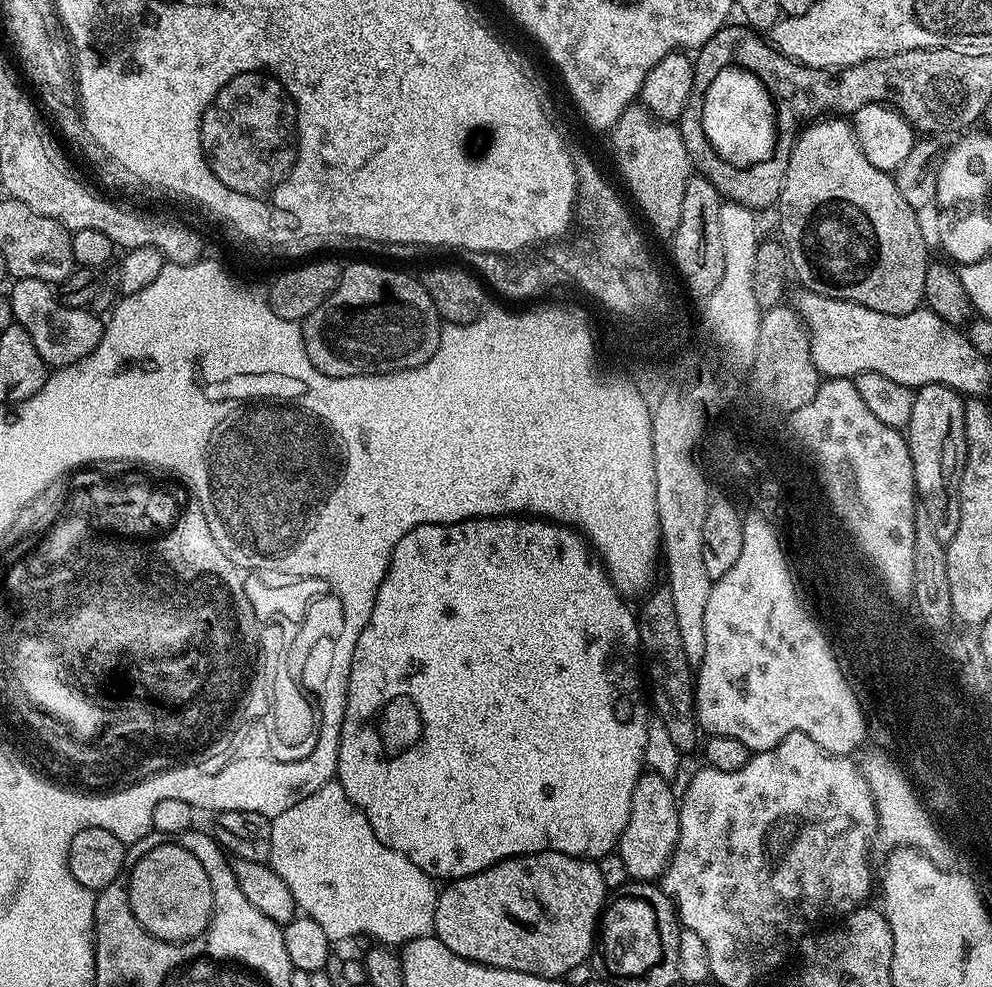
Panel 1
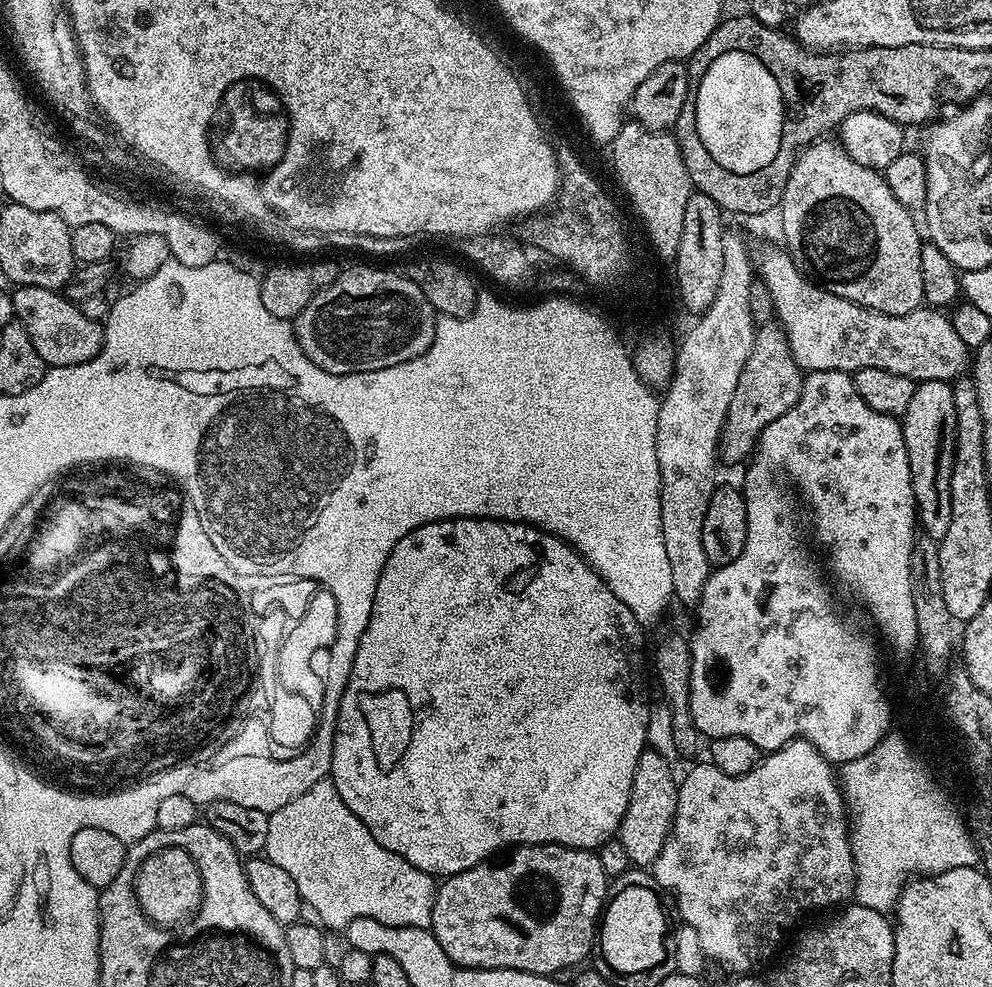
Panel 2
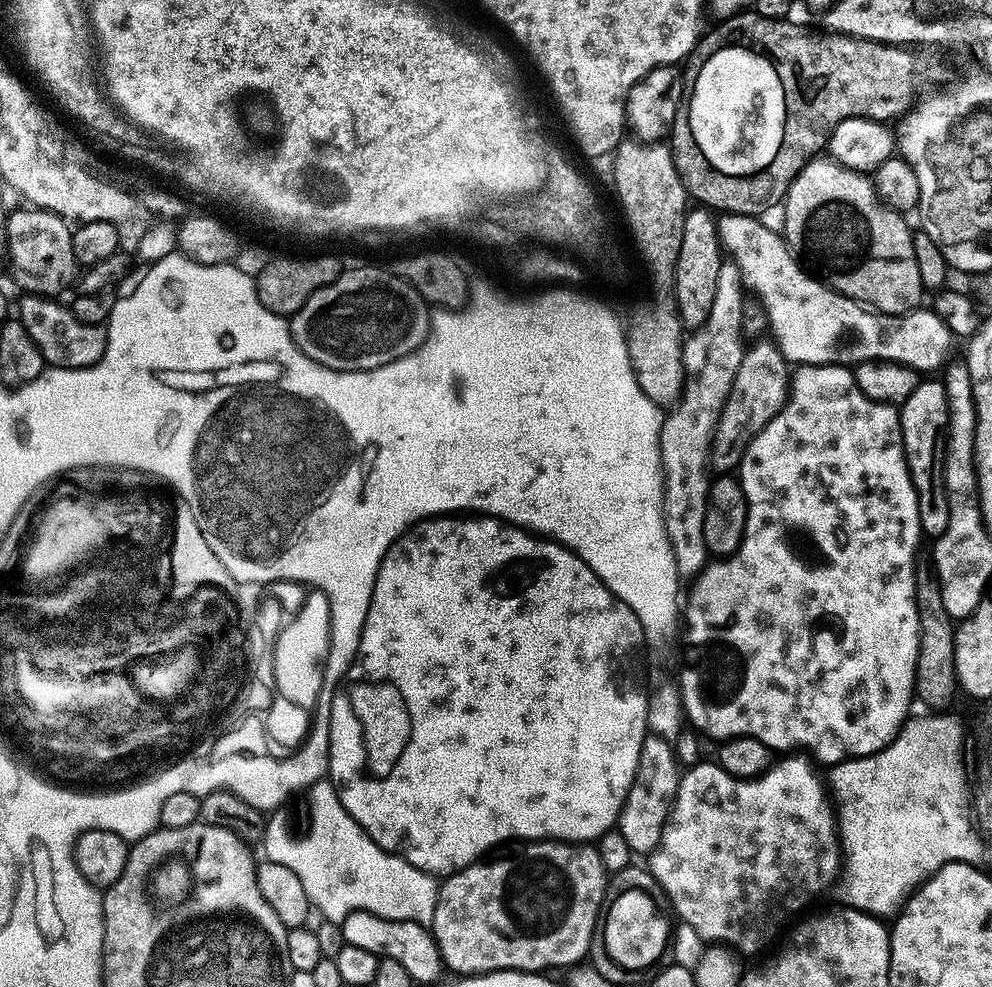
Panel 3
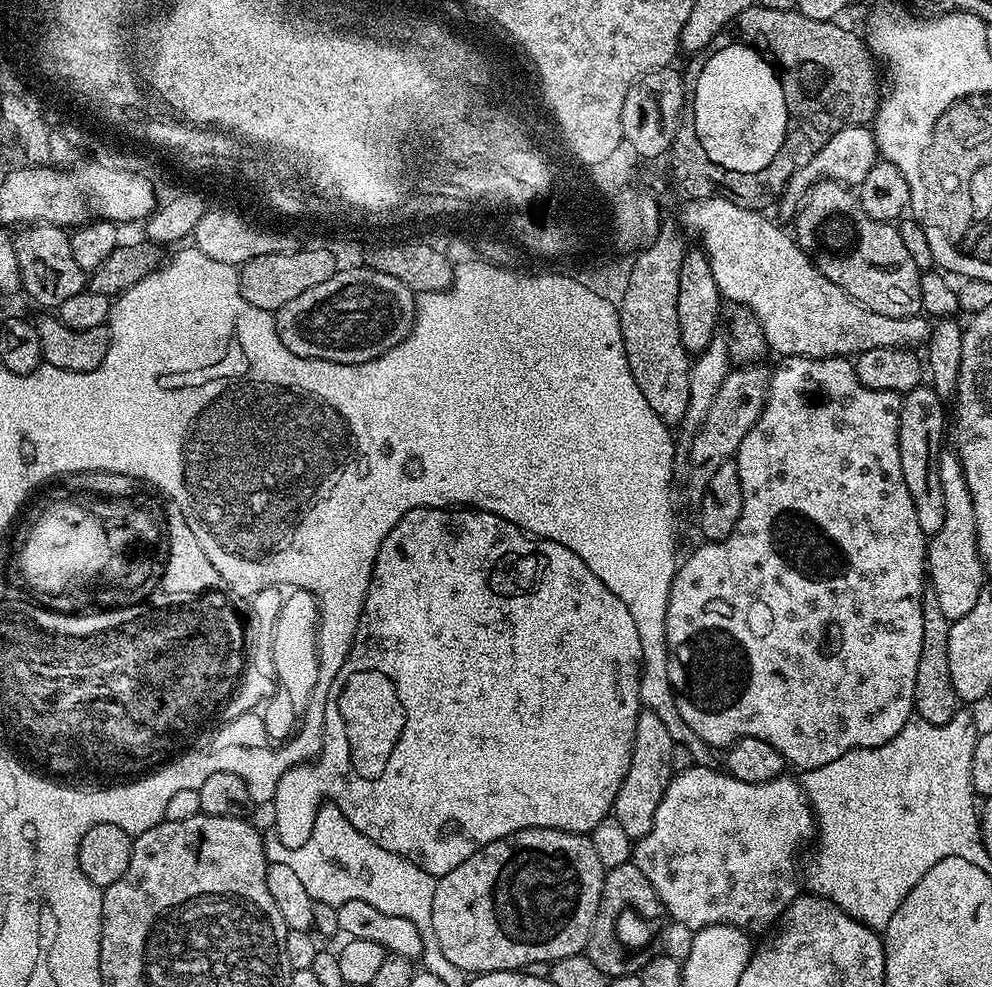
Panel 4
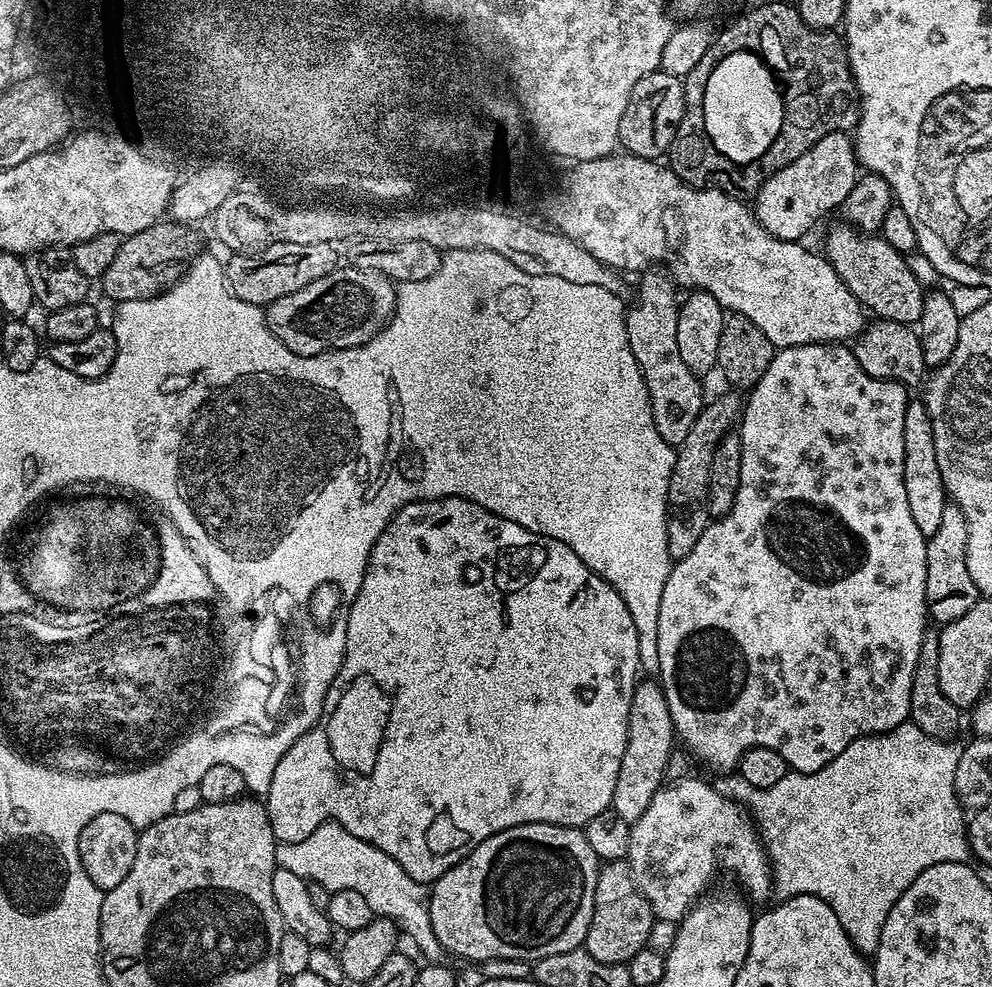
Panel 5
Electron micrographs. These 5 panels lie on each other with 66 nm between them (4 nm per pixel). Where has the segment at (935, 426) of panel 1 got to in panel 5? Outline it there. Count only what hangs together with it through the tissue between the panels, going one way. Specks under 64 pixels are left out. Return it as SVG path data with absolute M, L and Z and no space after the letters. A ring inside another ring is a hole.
M909 399L906 406L906 422L902 426L902 446L904 447L904 481L906 482L906 503L918 530L925 538L933 536L942 522L942 514L950 503L947 488L938 470L938 454L934 454L934 426L926 410L923 399Z

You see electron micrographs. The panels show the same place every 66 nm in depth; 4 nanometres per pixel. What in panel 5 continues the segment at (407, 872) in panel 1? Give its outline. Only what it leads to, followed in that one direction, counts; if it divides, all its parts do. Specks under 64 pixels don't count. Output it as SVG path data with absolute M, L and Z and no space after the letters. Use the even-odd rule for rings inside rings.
M335 820L320 824L310 838L302 838L302 842L293 844L277 843L276 863L281 868L298 874L305 882L312 881L324 886L330 893L338 890L355 890L362 894L366 902L370 902L370 910L380 918L396 921L399 931L410 936L416 948L428 962L436 962L445 955L445 950L434 938L434 926L430 926L430 910L428 909L429 889L420 884L390 854L378 850L370 842L362 842L362 838L354 838L350 830L346 830Z

